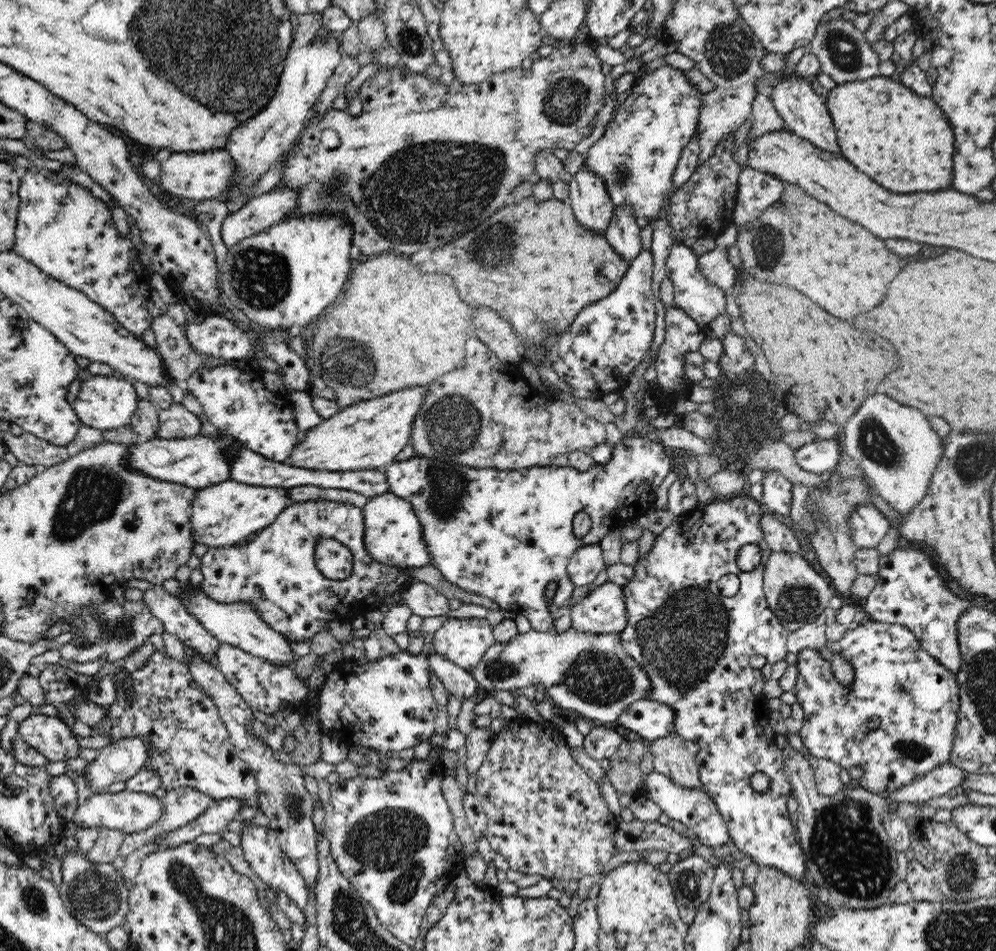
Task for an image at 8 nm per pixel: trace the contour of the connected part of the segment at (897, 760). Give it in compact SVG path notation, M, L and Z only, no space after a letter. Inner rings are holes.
M869 620L867 623L859 624L858 628L847 630L844 638L840 638L838 642L827 642L827 646L830 646L829 649L834 654L840 654L842 658L848 660L854 669L855 678L850 686L842 686L835 678L830 663L824 660L819 652L811 648L804 648L804 650L798 652L795 663L798 676L793 690L796 692L796 697L798 698L797 703L802 706L803 712L805 713L803 728L799 731L799 734L802 737L802 741L804 741L804 746L808 749L812 757L830 760L847 770L851 766L860 766L863 770L863 775L856 784L877 795L882 795L883 792L894 792L894 790L906 786L908 782L912 782L916 776L924 776L924 774L928 774L928 772L934 770L937 766L950 763L952 748L956 740L960 709L957 676L922 648L920 641L916 639L916 635L908 627L896 623Z

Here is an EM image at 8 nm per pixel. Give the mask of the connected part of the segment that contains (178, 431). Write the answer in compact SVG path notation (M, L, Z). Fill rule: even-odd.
M172 403L167 409L158 409L160 426L156 436L165 439L190 438L200 435L202 421L182 403Z

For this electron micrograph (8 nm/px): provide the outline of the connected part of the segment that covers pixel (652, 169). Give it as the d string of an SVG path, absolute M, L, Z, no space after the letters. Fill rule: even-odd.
M666 64L658 67L652 72L643 74L642 77L635 76L635 80L636 81L632 85L629 96L626 97L622 104L619 104L617 113L613 114L612 122L608 123L605 133L589 148L588 152L585 154L586 160L584 160L583 165L586 165L586 169L590 169L594 175L600 175L600 177L604 179L608 195L610 196L612 203L615 205L615 208L622 206L622 204L630 204L633 207L636 219L646 217L651 221L654 218L658 218L658 212L660 212L667 205L666 194L672 190L672 175L674 174L675 166L680 160L684 146L690 142L690 138L692 138L694 132L696 132L697 124L700 118L700 106L702 106L703 94L702 91L696 89L696 87L694 87L694 85L686 79L686 73L684 73L684 70L679 70Z

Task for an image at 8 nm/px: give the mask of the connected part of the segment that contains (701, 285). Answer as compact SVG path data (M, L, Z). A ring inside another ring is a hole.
M676 241L667 259L666 272L674 286L673 304L684 309L703 330L706 330L714 317L726 314L725 291L719 286L714 286L699 270L698 257L694 255L691 247Z

